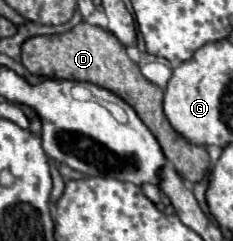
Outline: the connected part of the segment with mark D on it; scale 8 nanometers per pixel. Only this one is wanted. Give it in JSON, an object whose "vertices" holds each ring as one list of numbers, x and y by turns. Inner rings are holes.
{"vertices":[[80,22,64,34,32,36,22,44,22,64,30,74,36,74,36,76,92,82,96,86,108,88,110,92,124,98,136,110,136,114,152,130,152,134,156,136,156,140,160,142,162,150,164,150,164,156,174,164,174,168,180,176,184,176,188,182,194,184,208,170,210,158,208,158,206,148,186,142,180,134,176,134,176,130,172,130,172,126,162,110,164,92,142,76,140,68,128,58,126,48,112,32,108,32,100,26,92,26,88,22]]}

